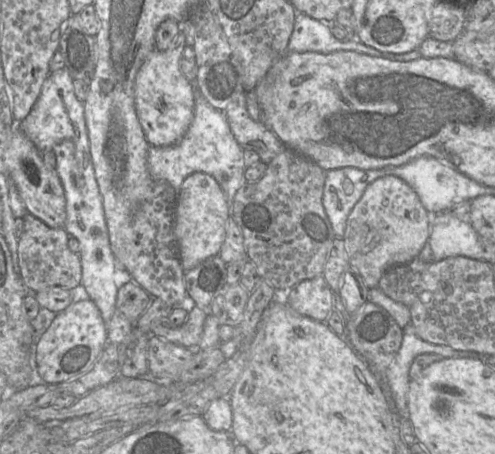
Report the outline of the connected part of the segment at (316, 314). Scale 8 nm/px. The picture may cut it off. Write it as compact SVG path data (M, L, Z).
M322 275L303 280L285 295L288 306L314 321L325 322L333 310L334 292Z

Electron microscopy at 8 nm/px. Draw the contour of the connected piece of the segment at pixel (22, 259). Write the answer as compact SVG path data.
M27 213L23 218L23 233L18 238L17 254L20 278L32 292L49 287L76 290L81 287L82 267L78 254L68 248L70 235L64 228L50 228L38 218Z

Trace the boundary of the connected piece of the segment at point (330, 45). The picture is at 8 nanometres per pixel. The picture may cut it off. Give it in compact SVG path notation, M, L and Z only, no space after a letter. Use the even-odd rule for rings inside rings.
M296 13L294 27L289 38L286 53L330 53L338 50L352 51L403 62L422 57L417 49L406 53L395 54L378 51L373 47L363 44L358 39L339 41L332 35L330 27L326 23L313 19L304 13Z

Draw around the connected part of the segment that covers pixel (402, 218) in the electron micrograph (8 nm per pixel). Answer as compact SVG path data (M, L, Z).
M388 175L380 177L373 182L371 182L363 192L363 195L359 199L359 201L355 204L351 212L349 213L347 220L346 220L346 227L343 236L343 241L345 243L346 252L349 258L349 265L362 277L364 284L368 289L377 288L379 280L383 273L389 269L390 267L401 265L412 261L413 259L417 258L419 253L421 252L422 248L424 247L425 243L428 242L431 230L431 218L432 215L437 213L428 213L426 209L423 207L417 193L405 182L403 179Z

